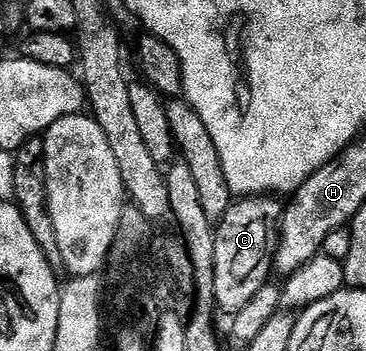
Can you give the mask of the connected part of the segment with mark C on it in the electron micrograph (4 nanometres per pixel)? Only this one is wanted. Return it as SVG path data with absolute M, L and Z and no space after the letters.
M254 194L233 200L227 212L215 226L215 306L226 316L238 314L259 288L270 285L277 257L277 239L281 217L285 214L282 199Z

